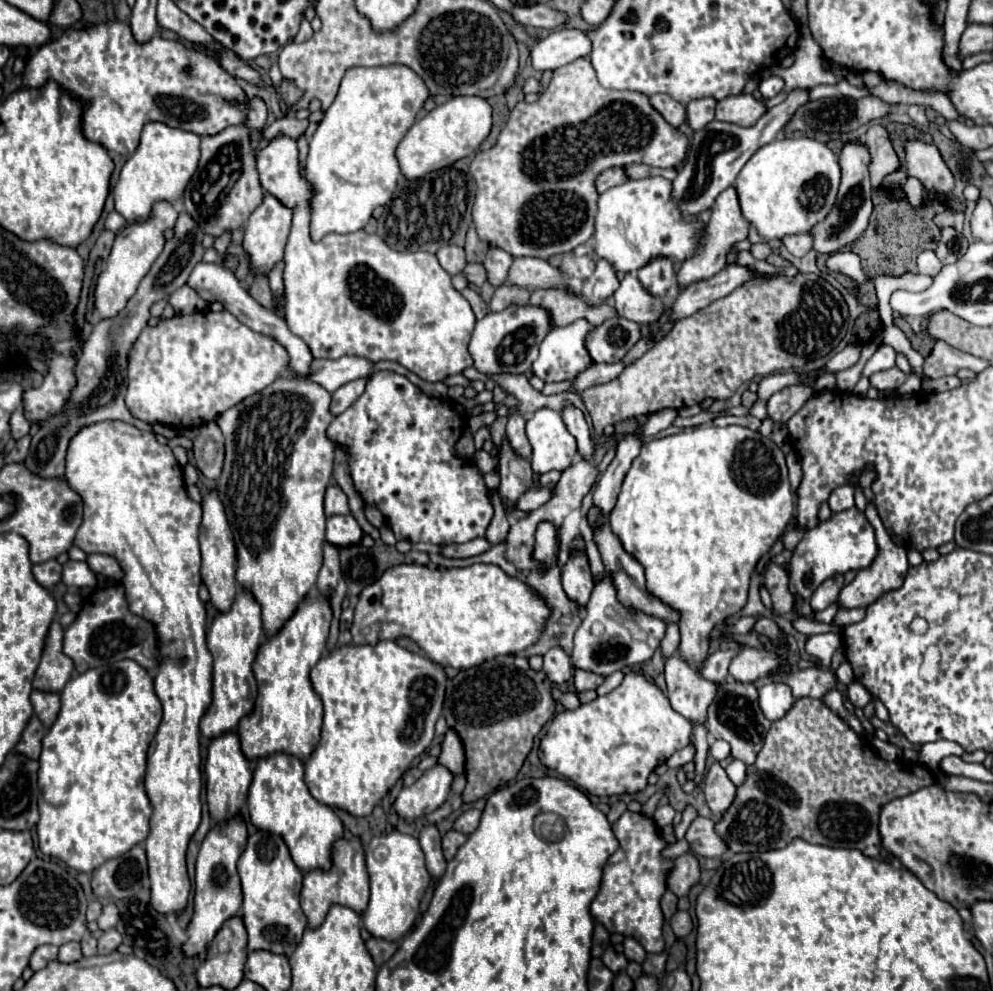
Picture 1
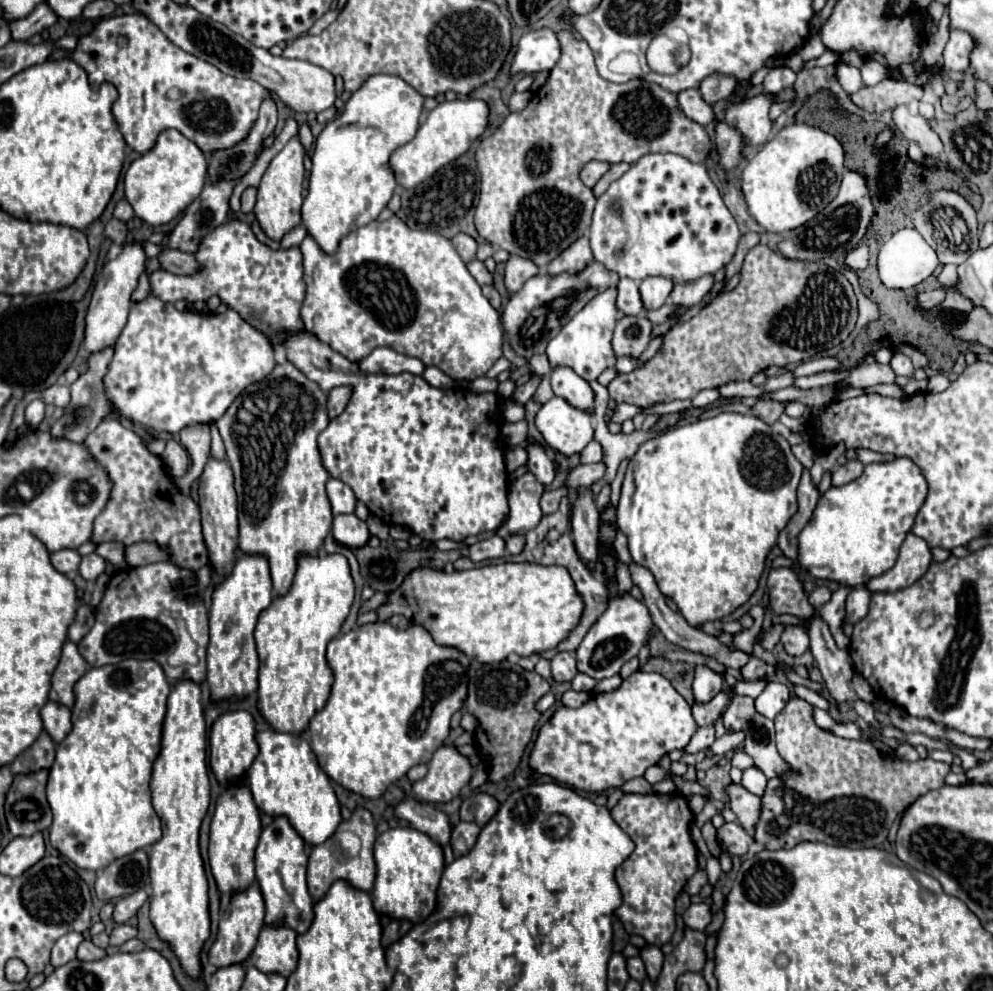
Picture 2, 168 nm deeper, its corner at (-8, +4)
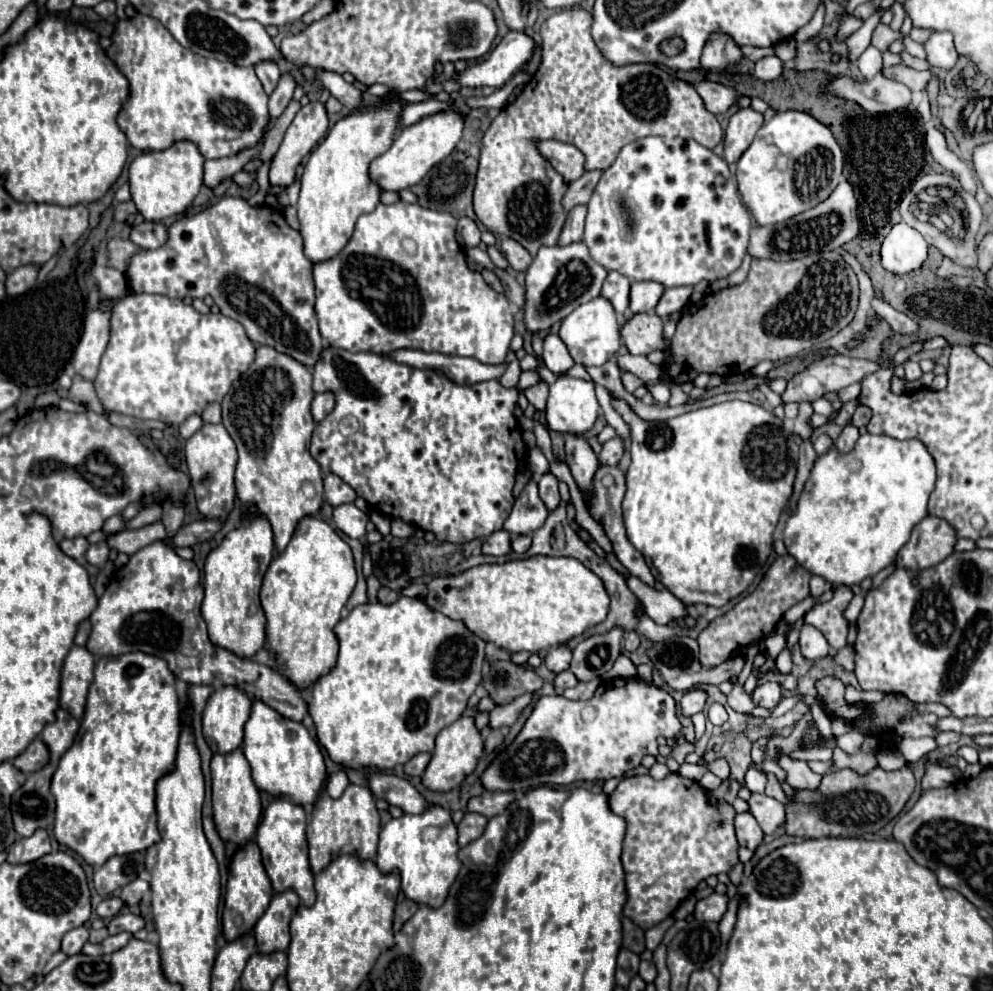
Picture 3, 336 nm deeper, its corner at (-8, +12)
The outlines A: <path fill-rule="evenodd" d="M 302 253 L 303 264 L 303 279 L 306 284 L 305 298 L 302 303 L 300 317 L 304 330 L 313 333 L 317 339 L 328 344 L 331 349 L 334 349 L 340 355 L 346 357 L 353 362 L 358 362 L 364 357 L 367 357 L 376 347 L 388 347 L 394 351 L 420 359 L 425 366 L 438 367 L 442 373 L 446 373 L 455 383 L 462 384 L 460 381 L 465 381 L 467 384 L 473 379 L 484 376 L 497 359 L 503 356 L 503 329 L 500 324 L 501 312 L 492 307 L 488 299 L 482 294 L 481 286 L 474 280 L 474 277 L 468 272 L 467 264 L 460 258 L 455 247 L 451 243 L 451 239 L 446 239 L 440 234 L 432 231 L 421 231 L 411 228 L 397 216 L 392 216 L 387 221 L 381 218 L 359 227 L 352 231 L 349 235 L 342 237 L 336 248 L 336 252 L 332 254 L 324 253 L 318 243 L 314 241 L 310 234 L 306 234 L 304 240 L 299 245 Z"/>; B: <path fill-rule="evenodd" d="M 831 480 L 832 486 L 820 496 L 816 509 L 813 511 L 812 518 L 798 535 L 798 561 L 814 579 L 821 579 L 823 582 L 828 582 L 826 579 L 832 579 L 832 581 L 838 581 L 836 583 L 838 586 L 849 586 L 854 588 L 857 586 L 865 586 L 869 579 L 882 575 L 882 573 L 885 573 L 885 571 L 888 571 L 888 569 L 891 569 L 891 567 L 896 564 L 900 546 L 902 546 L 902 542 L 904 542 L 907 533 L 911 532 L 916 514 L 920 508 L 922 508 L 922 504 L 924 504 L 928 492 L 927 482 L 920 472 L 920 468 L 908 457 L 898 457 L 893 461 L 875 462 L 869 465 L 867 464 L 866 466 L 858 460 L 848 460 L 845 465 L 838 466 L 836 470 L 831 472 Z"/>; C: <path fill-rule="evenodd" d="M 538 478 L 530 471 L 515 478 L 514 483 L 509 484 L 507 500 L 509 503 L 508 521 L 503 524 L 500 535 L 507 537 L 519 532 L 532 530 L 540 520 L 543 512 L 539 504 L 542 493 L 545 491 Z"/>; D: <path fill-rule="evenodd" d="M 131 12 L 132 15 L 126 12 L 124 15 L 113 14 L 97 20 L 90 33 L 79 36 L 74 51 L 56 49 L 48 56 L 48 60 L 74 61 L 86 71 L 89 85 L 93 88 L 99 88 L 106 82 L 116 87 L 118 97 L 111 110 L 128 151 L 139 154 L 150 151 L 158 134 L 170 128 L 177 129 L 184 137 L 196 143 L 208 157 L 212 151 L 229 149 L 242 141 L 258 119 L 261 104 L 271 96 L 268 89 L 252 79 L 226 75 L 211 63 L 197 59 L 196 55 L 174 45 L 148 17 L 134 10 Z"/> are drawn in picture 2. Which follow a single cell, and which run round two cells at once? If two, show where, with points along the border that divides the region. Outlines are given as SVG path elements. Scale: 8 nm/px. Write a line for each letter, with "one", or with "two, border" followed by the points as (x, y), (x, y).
A: one
B: two, border (865, 466), (860, 476), (841, 486), (832, 486)
C: one
D: one

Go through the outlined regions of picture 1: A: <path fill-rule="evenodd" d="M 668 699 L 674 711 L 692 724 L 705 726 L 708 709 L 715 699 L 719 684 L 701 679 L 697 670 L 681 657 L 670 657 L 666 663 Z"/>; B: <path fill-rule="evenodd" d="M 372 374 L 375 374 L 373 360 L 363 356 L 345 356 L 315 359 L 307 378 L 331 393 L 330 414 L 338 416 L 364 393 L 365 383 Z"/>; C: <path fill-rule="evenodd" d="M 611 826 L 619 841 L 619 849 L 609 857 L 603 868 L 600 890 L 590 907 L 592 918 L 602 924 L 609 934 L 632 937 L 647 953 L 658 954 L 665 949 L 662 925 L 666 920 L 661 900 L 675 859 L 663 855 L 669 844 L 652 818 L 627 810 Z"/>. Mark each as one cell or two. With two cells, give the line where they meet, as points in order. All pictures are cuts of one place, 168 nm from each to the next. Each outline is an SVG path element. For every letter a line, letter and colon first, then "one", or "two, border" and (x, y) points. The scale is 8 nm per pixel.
A: one
B: two, border (366, 380), (364, 378), (356, 378), (342, 384), (331, 394)
C: one

